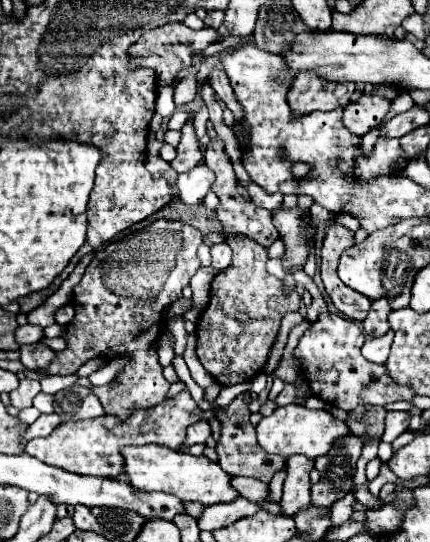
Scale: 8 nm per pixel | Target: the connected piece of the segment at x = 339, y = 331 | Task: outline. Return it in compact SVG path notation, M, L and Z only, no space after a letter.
M334 313L320 315L320 319L312 323L308 331L304 331L294 355L304 361L312 395L348 413L358 405L384 407L386 403L394 401L410 401L414 397L414 391L410 391L410 387L398 387L398 383L394 383L386 375L384 365L370 363L362 357L360 347L364 345L364 341L366 337L358 323Z

